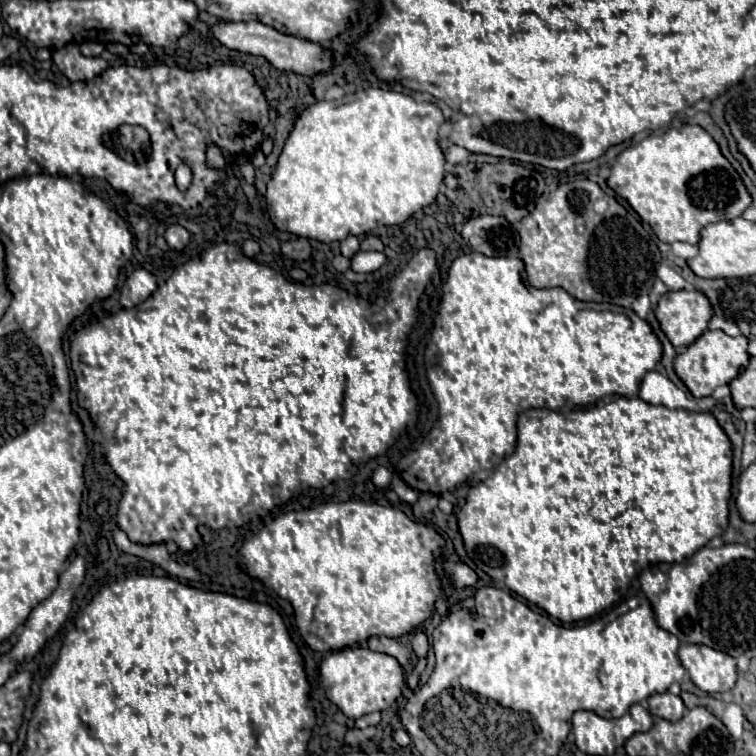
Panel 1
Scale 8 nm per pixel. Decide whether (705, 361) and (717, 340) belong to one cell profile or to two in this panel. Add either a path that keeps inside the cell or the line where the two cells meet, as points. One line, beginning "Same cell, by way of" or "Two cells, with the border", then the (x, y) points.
Same cell, by way of (711, 363), (720, 363)

